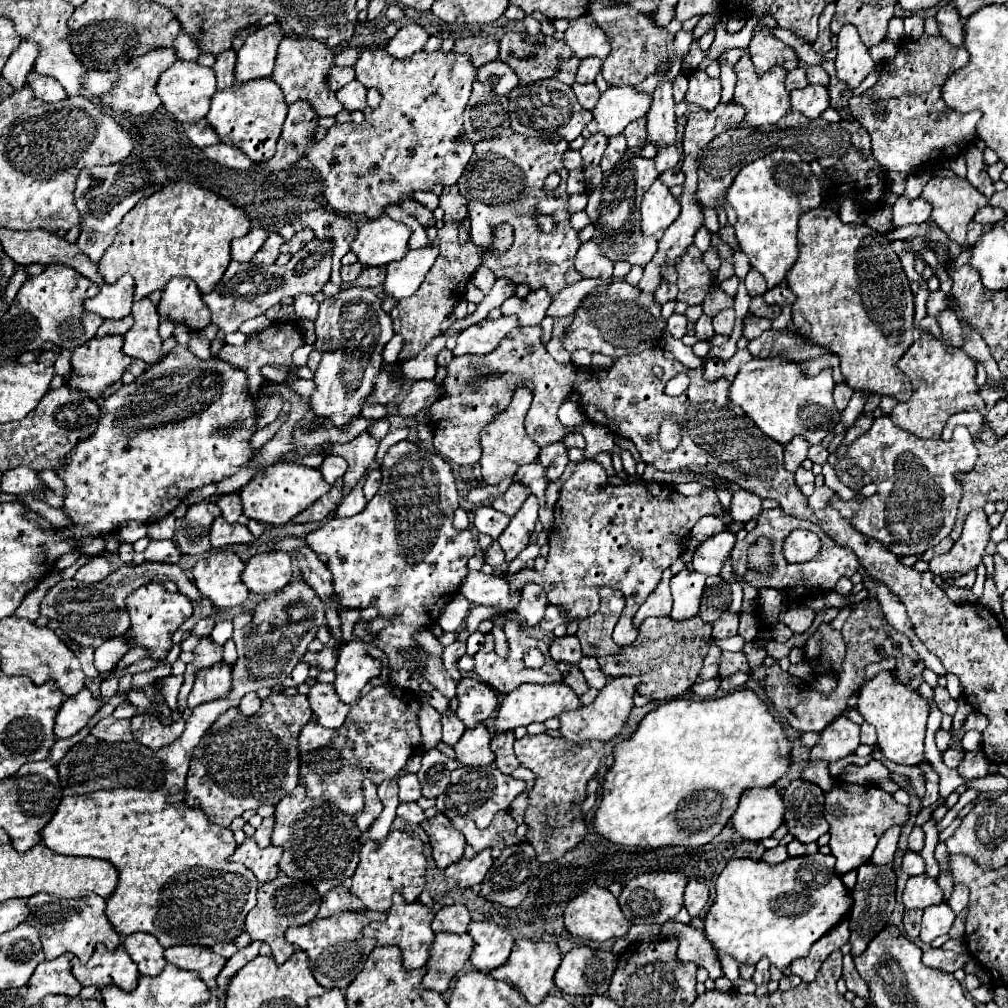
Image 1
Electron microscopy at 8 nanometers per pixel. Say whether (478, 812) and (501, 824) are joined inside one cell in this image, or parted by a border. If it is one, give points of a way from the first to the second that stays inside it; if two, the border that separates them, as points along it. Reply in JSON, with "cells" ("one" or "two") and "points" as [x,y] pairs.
{"cells":"two","points":[[451,820],[457,816],[468,817],[478,826],[478,829],[484,830],[490,825],[496,813],[508,810]]}

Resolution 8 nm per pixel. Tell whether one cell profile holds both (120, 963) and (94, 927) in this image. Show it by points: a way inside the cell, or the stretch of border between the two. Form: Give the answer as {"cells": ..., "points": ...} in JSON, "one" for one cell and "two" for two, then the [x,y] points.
{"cells":"two","points":[[75,958],[78,958],[81,962],[88,962],[99,944],[105,945],[110,951],[116,950],[122,944]]}

